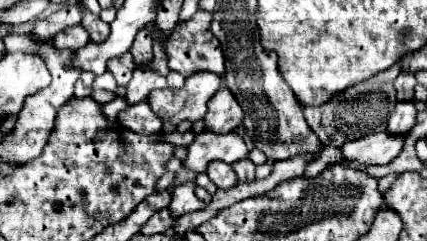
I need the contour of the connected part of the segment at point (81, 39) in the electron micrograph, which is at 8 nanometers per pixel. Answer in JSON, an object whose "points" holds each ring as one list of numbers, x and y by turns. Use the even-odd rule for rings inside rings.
{"points":[[74,25,74,27,68,27,62,33,58,33,52,39,52,45,56,49,72,49,72,51,76,51,76,49,84,47,88,41,90,41,88,33,84,33,84,29,80,29,80,25]]}

